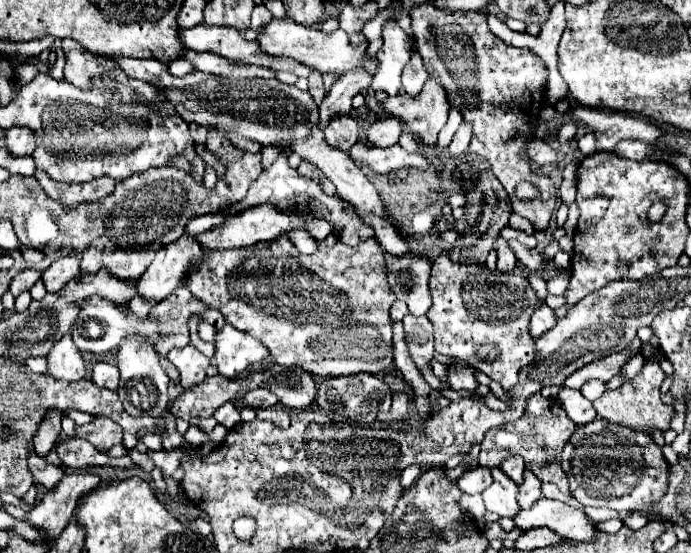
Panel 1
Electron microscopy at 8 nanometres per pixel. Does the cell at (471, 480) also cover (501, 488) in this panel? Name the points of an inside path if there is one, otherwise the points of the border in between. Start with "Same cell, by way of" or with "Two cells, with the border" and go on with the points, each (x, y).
Two cells, with the border (481, 494), (484, 492), (484, 489), (487, 489), (493, 483), (491, 468)

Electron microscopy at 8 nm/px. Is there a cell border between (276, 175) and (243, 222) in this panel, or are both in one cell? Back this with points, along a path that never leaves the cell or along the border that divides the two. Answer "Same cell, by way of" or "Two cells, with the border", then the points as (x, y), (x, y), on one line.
Two cells, with the border (226, 216), (238, 214), (240, 211), (250, 209), (250, 207), (270, 204), (275, 207), (275, 210), (285, 214), (294, 212), (297, 216), (313, 218)

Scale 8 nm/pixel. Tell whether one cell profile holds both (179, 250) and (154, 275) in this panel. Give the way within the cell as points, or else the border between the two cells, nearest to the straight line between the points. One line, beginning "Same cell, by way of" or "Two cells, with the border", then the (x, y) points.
Same cell, by way of (166, 265)

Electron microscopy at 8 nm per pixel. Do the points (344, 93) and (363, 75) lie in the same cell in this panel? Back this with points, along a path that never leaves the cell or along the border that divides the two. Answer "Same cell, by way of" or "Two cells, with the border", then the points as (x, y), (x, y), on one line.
Same cell, by way of (356, 86)

